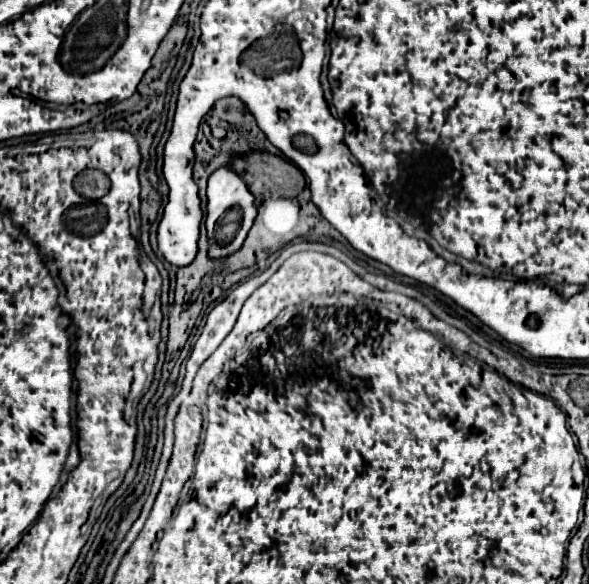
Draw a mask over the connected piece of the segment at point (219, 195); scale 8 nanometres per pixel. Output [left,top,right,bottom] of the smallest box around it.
[206,169,256,259]

